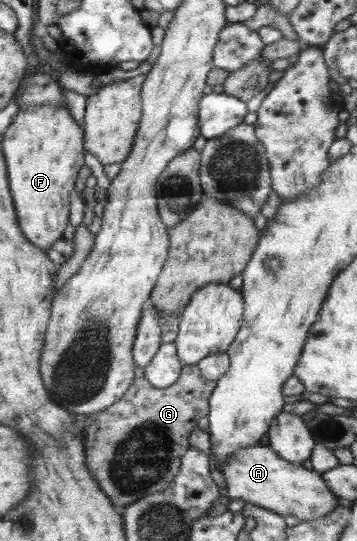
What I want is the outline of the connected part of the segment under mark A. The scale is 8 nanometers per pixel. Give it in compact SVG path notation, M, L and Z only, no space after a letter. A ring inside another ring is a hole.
M256 444L251 448L236 450L221 466L226 481L224 490L230 500L241 498L246 503L266 508L282 517L293 515L302 522L319 520L338 506L338 497L331 494L320 473L294 465L280 457L270 446Z

